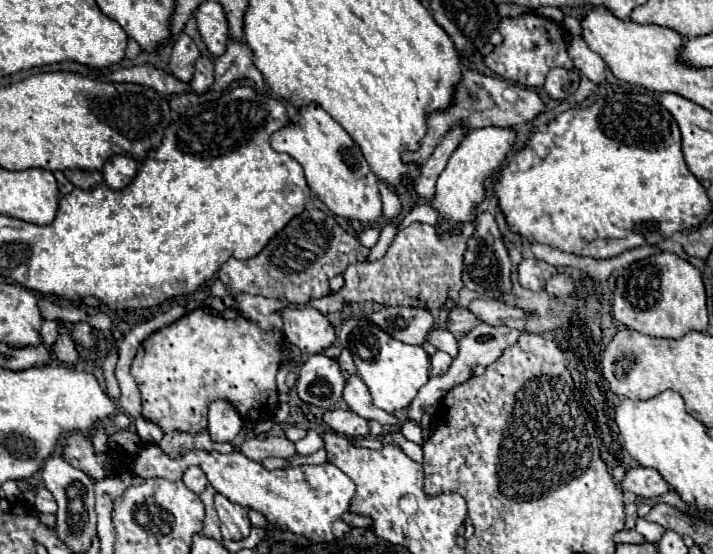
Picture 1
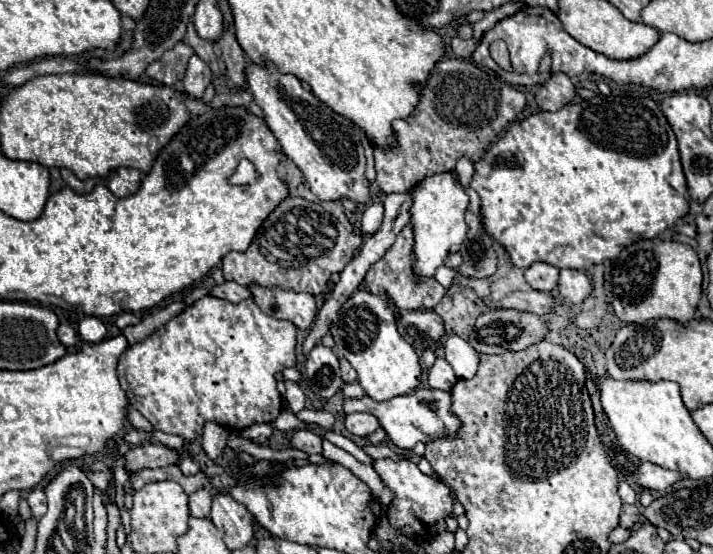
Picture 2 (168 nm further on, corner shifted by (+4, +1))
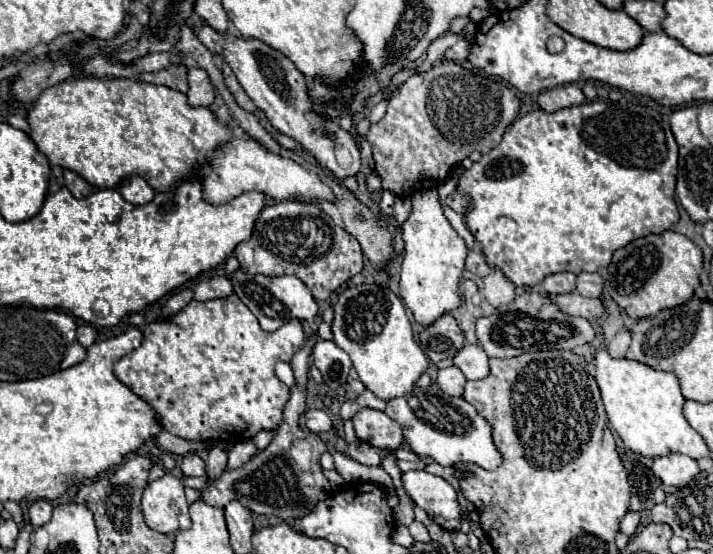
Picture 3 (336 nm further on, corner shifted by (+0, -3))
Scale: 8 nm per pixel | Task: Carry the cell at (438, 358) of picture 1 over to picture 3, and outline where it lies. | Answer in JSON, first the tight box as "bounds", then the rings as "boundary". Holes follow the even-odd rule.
{"bounds":[436,366,466,396],"boundary":[[[450,366],[450,368],[438,370],[436,382],[438,382],[438,386],[440,386],[446,394],[450,394],[450,396],[462,396],[466,378],[464,378],[464,374],[462,374],[456,366]]]}

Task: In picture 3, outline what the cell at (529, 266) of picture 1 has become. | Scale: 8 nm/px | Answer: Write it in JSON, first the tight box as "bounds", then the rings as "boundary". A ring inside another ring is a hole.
{"bounds":[542,272,576,294],"boundary":[[[558,272],[558,274],[546,276],[544,282],[542,282],[542,288],[548,294],[566,294],[566,292],[574,290],[574,284],[576,284],[576,276],[574,274],[570,274],[570,272]]]}

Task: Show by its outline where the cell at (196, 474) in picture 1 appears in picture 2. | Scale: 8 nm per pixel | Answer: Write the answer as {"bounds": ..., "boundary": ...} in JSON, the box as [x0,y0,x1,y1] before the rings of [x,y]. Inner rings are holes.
{"bounds":[178,456,200,476],"boundary":[[[182,456],[180,462],[178,462],[178,466],[180,466],[180,470],[182,470],[186,476],[200,472],[200,466],[198,466],[198,462],[196,462],[192,456]]]}

